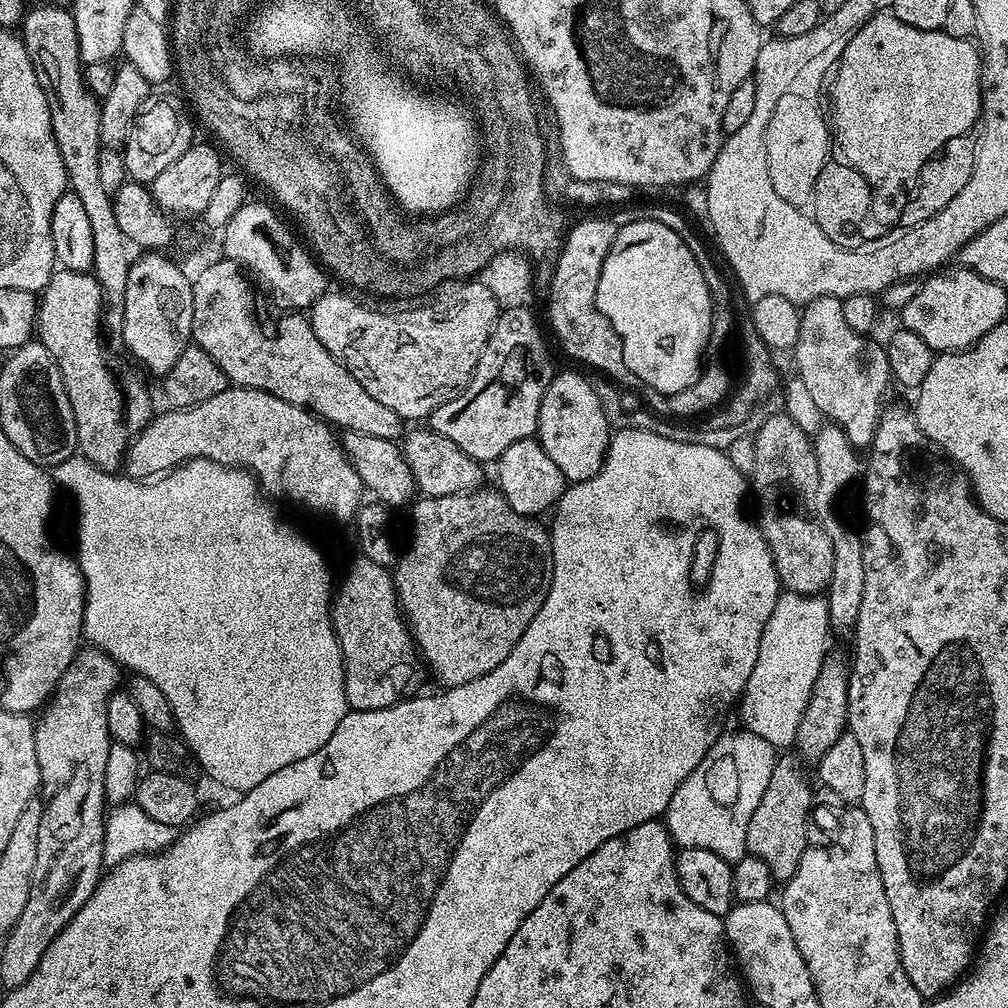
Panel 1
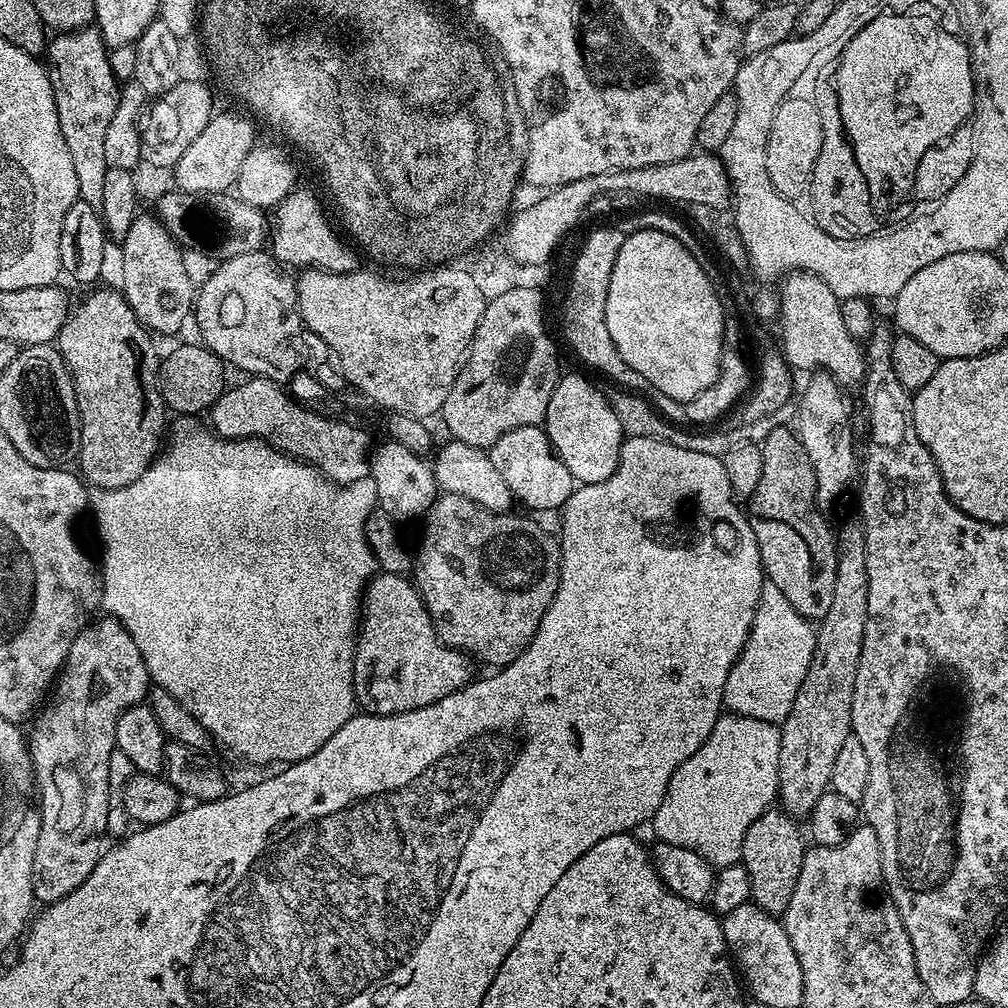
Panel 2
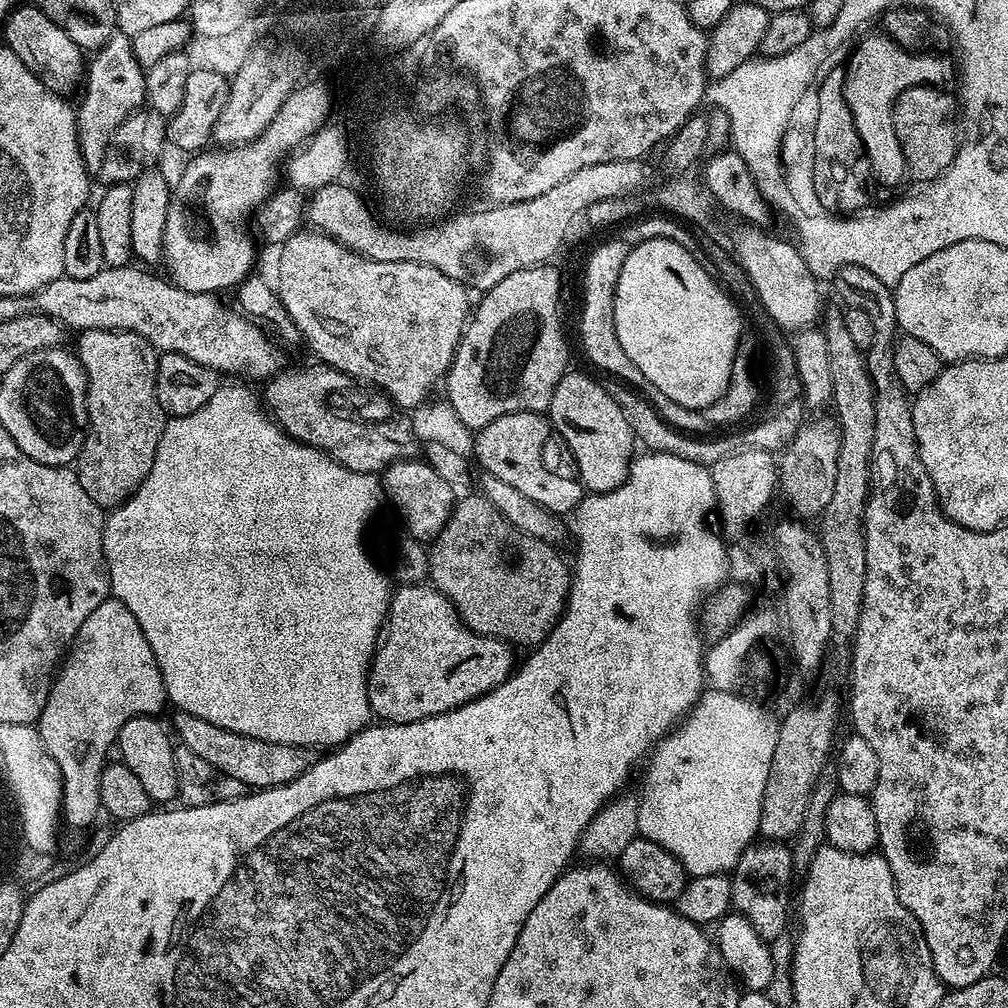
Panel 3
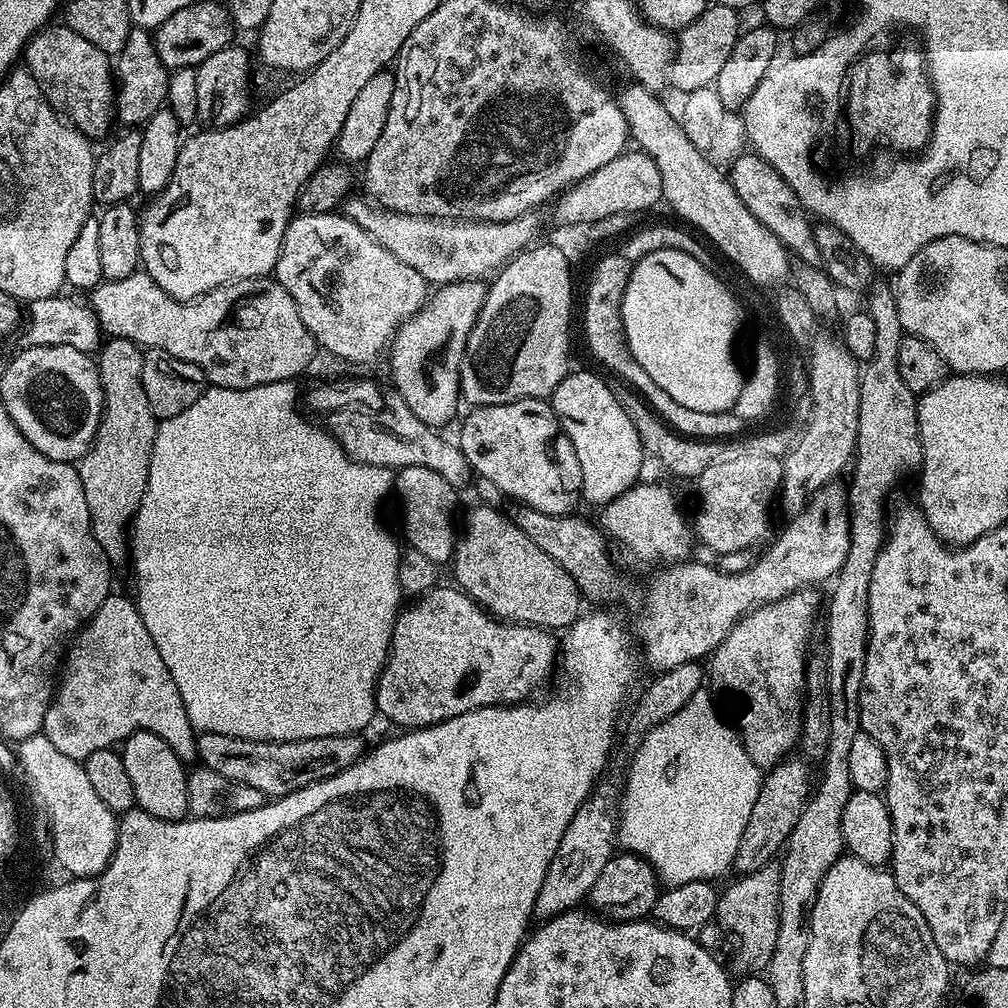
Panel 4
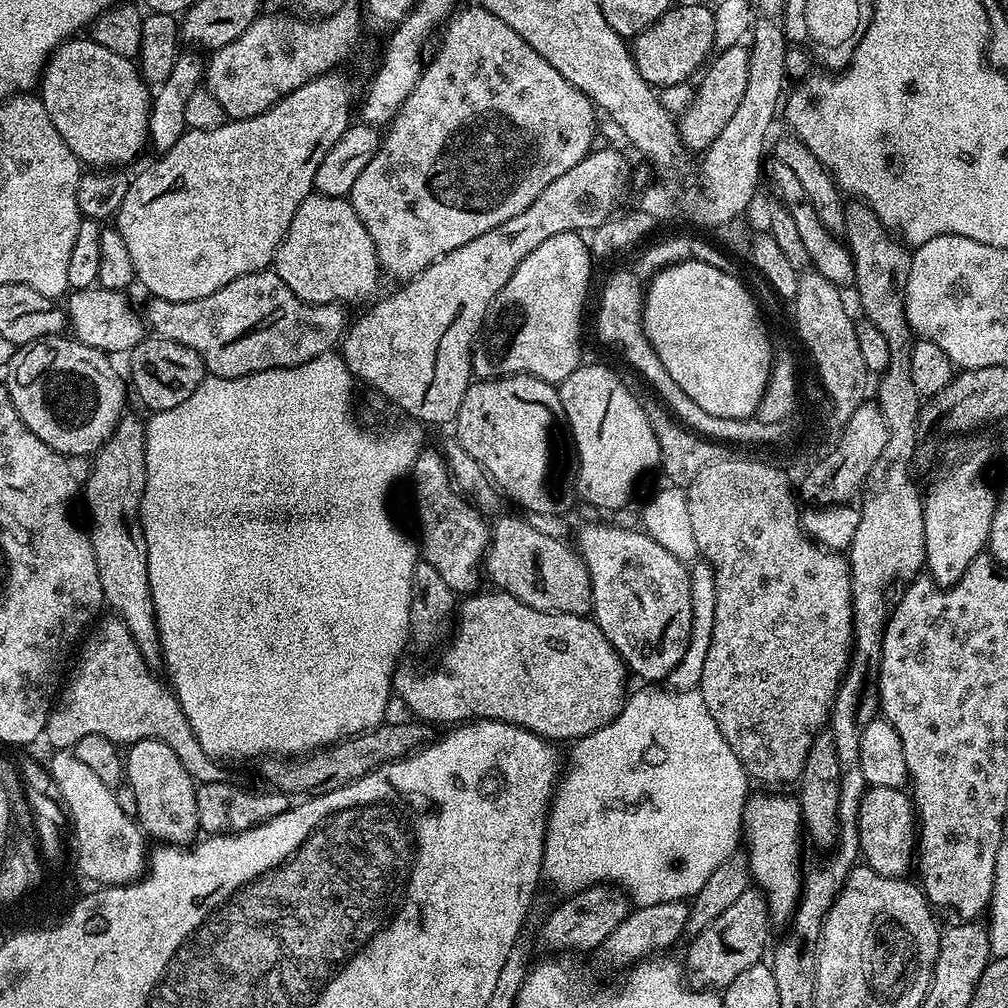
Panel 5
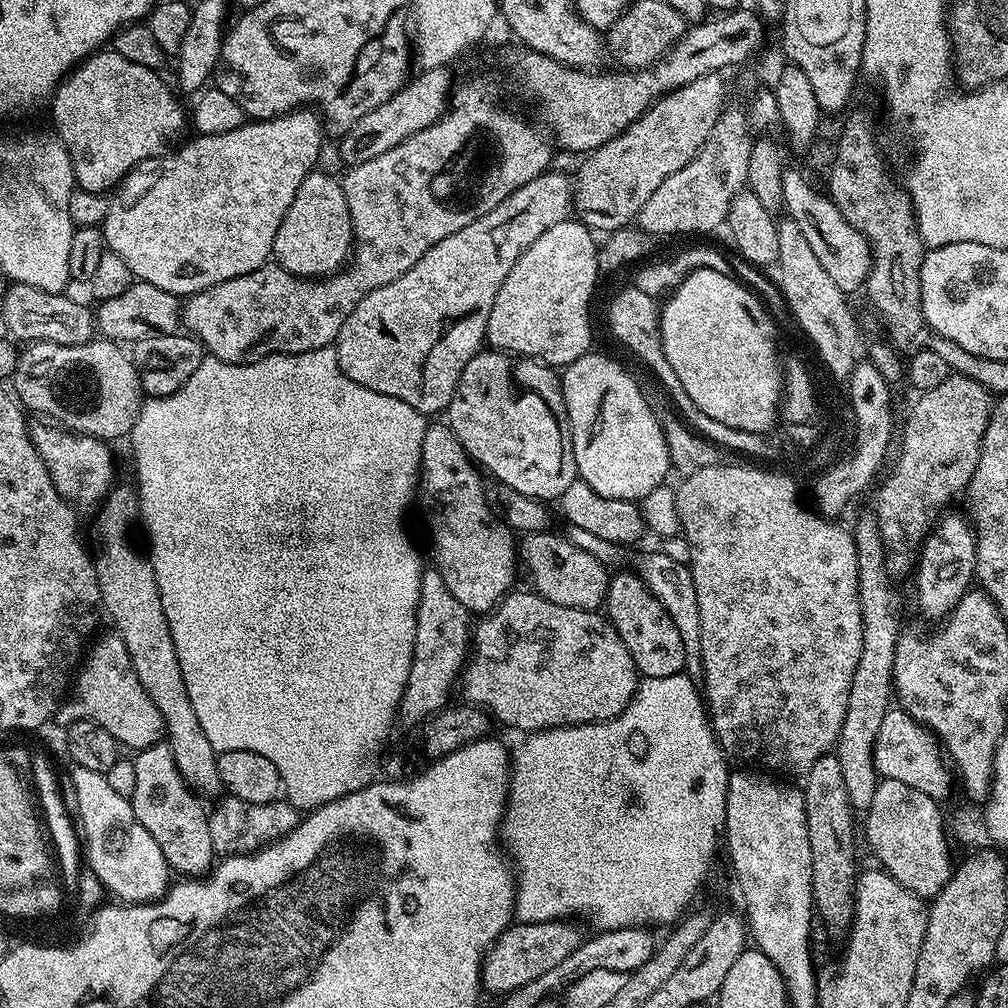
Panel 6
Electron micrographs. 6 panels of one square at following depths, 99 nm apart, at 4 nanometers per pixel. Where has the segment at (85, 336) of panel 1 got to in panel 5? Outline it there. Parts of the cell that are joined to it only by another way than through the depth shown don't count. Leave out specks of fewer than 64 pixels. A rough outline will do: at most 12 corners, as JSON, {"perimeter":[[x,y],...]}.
{"perimeter":[[120,417],[82,504],[105,605],[161,663],[148,555],[145,421]]}

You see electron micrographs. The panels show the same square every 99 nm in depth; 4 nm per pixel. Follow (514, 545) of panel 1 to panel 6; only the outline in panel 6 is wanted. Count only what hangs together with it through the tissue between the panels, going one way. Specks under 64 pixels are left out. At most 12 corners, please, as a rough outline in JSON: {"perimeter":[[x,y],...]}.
{"perimeter":[[555,531],[519,541],[536,595],[595,612],[610,568]]}

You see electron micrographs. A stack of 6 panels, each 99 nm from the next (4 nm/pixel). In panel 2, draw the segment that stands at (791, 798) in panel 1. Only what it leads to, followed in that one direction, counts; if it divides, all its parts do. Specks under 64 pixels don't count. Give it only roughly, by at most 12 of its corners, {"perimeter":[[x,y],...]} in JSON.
{"perimeter":[[779,807],[746,830],[751,903],[775,916],[798,886],[804,836]]}

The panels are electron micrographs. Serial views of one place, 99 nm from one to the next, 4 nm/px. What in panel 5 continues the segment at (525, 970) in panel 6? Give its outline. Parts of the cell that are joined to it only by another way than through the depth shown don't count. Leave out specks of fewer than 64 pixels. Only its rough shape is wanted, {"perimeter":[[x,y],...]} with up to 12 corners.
{"perimeter":[[611,882],[573,892],[544,922],[552,954],[599,949],[628,917]]}

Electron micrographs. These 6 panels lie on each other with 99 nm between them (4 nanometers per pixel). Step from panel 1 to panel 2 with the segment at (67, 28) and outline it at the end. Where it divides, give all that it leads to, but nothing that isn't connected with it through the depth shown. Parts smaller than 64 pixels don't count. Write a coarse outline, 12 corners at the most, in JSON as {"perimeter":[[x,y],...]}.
{"perimeter":[[100,29],[53,35],[46,67],[80,200],[100,209],[121,85]]}

